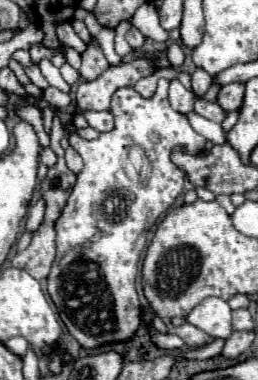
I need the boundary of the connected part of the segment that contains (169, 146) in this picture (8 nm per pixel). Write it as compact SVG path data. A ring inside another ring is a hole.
M160 79L160 81L158 81L156 93L154 93L150 99L142 97L142 95L140 95L138 91L134 91L132 87L120 87L120 89L112 95L112 115L114 115L114 121L116 121L114 129L108 131L108 133L102 133L102 135L100 135L98 139L94 139L94 141L86 141L86 139L82 139L82 137L78 137L76 133L70 135L70 145L72 145L72 147L80 153L80 157L84 159L84 169L78 173L78 181L76 181L76 185L74 185L74 189L72 189L72 193L70 193L70 199L68 199L68 203L66 203L66 207L62 209L62 215L60 215L58 221L56 221L56 233L58 233L58 237L56 237L56 247L58 247L58 255L56 255L56 261L54 261L52 271L50 271L50 275L48 275L48 293L50 293L52 301L54 301L54 305L60 309L60 311L58 311L58 313L60 313L60 319L62 319L64 325L68 327L70 335L72 335L84 349L98 349L98 347L102 347L102 345L128 341L128 339L132 339L134 333L138 331L138 327L140 327L140 301L138 301L138 293L136 293L136 275L139 273L140 258L147 246L147 233L150 227L160 218L160 215L168 211L175 203L176 199L182 195L185 183L186 175L178 168L178 165L172 163L170 153L172 153L176 147L180 147L180 149L188 151L190 155L202 155L204 149L206 149L206 147L204 147L206 139L190 127L186 115L182 115L182 113L178 113L178 111L170 107L170 103L168 103L168 79ZM102 183L104 183L104 195L116 195L116 211L139 211L139 213L132 213L132 215L129 216L119 216L118 213L106 213L106 206L104 206L105 215L102 215ZM106 216L111 220L109 223L106 223Z

